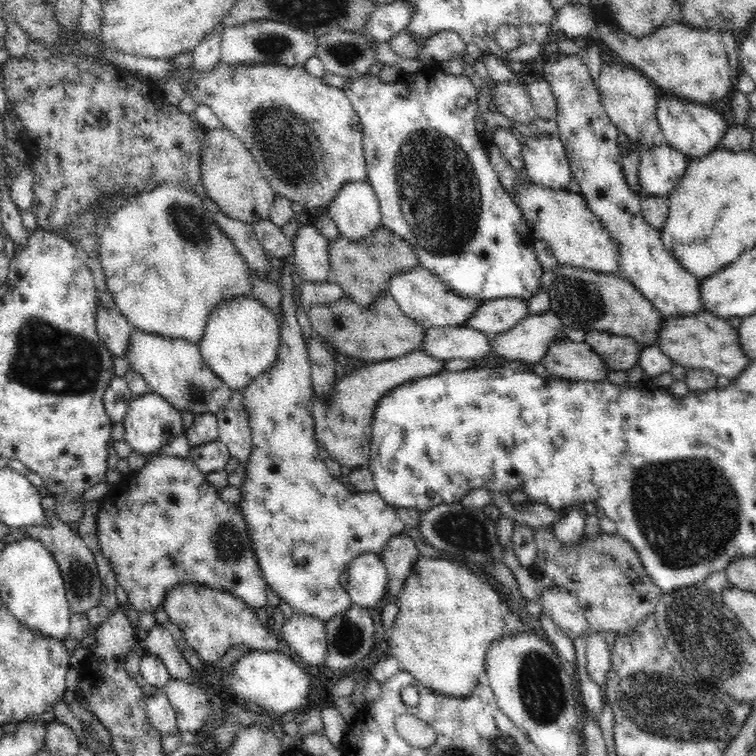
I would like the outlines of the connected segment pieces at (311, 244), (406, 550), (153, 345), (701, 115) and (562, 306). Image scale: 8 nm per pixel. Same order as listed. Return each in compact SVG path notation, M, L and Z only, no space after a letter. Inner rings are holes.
M312 224L300 226L294 243L296 274L309 283L334 283L330 266L331 242Z
M407 532L390 537L380 553L389 576L388 599L395 600L403 589L404 581L411 574L413 564L419 558L414 540Z
M134 329L125 356L130 363L130 373L138 375L147 390L160 395L180 412L186 410L194 415L216 413L222 407L233 404L238 396L204 363L198 345L187 340L166 338Z
M661 95L656 109L661 142L683 152L689 158L700 158L719 148L719 140L730 126L724 116L708 105L690 103L669 95Z
M558 265L553 272L556 279L554 291L548 293L550 311L555 312L565 326L574 330L598 330L632 337L642 346L657 345L657 332L664 316L629 280L566 265Z

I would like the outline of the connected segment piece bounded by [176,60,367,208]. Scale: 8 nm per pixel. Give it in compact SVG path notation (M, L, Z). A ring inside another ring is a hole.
M220 60L215 71L186 70L176 81L197 104L209 106L225 129L232 131L244 143L276 195L306 204L308 208L328 208L336 193L346 183L366 182L363 128L351 100L343 89L334 88L322 78L310 75L304 65L288 67L274 63L233 66Z

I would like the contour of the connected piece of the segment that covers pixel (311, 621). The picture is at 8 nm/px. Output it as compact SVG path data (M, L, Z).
M293 612L282 625L284 640L294 650L296 656L306 662L306 666L325 664L327 657L327 632L325 621L307 613Z

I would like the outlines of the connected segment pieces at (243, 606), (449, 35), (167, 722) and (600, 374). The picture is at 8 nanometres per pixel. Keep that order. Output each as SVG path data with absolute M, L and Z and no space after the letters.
M184 583L183 586L172 587L162 605L169 621L180 628L200 660L218 660L232 646L240 646L244 650L278 652L278 638L271 628L262 626L256 618L256 610L226 591Z
M444 30L429 36L423 40L423 47L416 58L423 62L424 60L433 59L438 62L444 62L451 58L460 56L466 57L466 43L462 37L450 30Z
M154 692L152 695L147 697L147 716L149 722L152 724L153 728L156 728L158 732L160 732L161 736L169 736L174 734L176 730L178 730L177 724L177 715L170 703L168 697L166 697L166 693L164 692Z
M564 337L558 343L552 343L551 347L548 347L542 366L550 375L572 381L600 382L602 379L606 379L610 373L602 356L596 354L586 341L574 342L569 337Z

